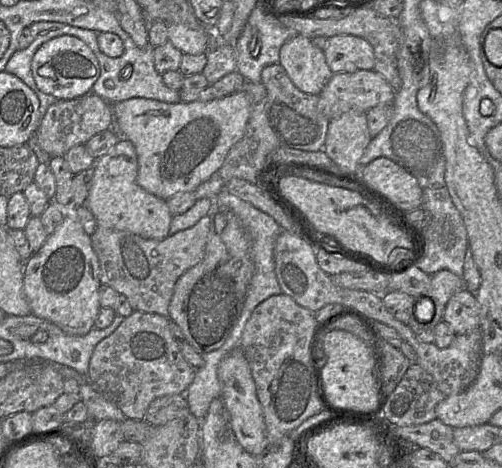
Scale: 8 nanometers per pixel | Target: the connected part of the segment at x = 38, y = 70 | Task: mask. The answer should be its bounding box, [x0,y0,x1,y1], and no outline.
[31,35,100,100]

